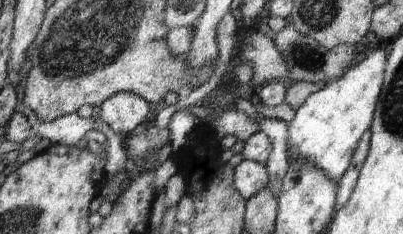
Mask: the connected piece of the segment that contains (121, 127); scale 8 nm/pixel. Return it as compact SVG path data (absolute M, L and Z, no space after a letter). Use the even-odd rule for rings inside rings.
M133 92L114 94L100 104L100 109L100 120L105 122L113 132L126 136L156 111L156 108L145 98Z

